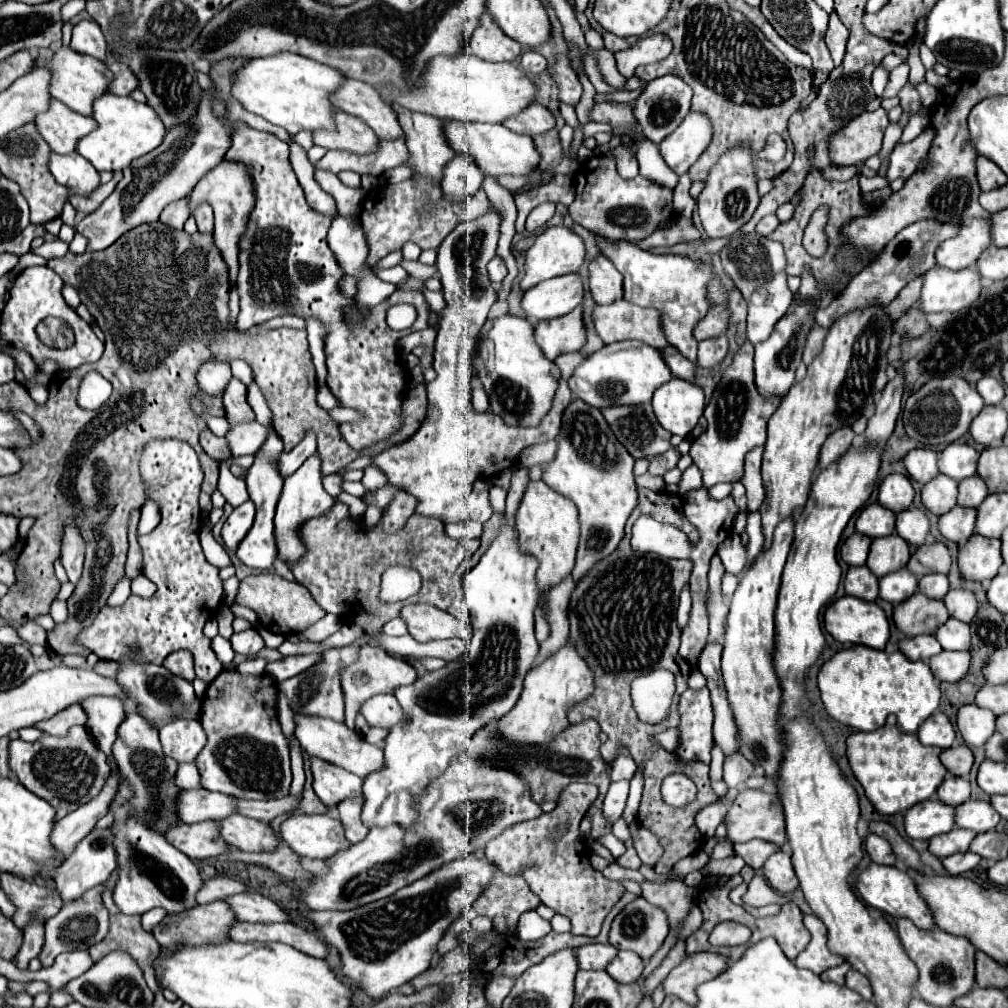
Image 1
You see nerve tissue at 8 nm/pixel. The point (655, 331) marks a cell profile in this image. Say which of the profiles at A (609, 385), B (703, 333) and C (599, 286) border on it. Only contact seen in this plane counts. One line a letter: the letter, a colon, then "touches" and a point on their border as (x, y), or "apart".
A: touches (638, 341)
B: apart
C: touches (610, 302)

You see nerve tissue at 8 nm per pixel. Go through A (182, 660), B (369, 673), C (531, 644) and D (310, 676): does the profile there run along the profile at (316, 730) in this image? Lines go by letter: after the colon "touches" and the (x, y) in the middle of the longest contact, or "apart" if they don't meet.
A: apart
B: touches (348, 726)
C: touches (384, 763)
D: touches (321, 716)

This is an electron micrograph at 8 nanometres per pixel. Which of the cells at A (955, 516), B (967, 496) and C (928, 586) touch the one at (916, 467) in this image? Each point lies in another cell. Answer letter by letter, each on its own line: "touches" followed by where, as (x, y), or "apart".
A: apart
B: apart
C: apart

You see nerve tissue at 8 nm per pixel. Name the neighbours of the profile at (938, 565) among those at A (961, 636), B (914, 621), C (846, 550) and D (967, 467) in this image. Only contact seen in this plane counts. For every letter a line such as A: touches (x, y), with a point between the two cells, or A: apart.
A: apart
B: apart
C: apart
D: apart

